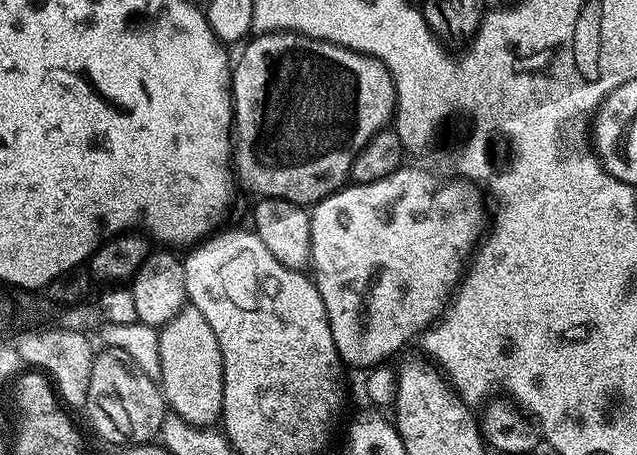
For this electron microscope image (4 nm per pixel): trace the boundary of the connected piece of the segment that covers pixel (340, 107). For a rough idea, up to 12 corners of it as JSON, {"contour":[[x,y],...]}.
{"contour":[[295,31],[231,66],[239,188],[344,188],[396,111],[378,59]]}

